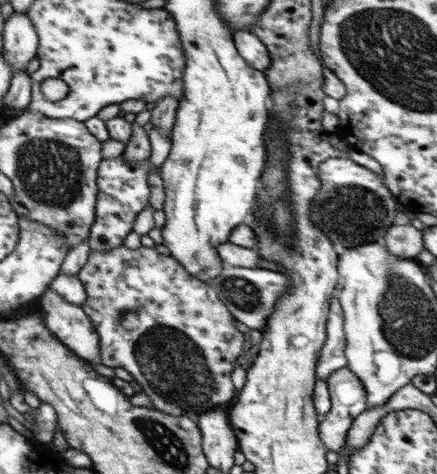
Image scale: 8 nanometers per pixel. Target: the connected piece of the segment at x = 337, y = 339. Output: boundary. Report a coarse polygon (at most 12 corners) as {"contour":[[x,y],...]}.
{"contour":[[332,297],[316,379],[347,367],[343,310]]}

